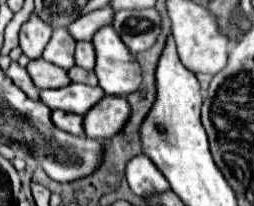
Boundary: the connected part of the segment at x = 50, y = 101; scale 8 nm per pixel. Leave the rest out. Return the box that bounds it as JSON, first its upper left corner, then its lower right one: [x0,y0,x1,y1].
[39,83,105,115]

